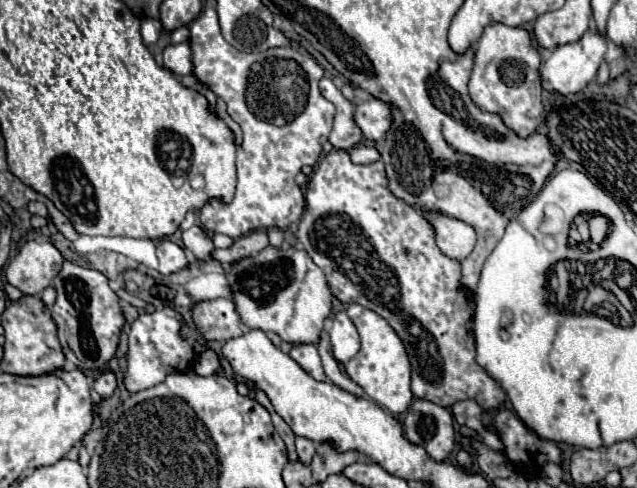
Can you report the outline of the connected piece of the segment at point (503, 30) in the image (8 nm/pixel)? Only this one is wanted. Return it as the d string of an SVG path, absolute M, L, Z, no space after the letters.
M491 24L475 44L475 64L469 82L469 96L479 110L501 116L503 124L511 132L521 138L529 138L545 124L539 68L541 58L531 44L529 32L523 28L509 28L505 24Z

